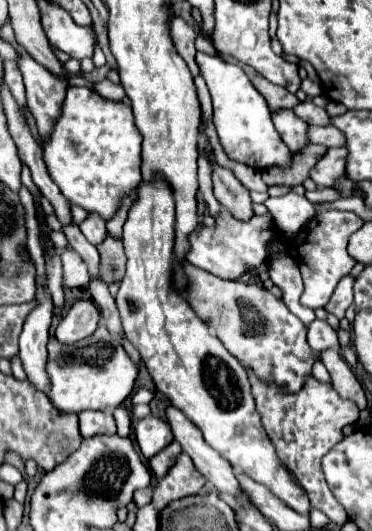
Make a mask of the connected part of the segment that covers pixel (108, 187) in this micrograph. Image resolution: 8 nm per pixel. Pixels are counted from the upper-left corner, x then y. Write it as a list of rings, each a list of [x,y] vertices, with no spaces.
[[[70,86],[62,116],[50,140],[44,142],[44,162],[52,180],[72,204],[82,206],[86,212],[100,214],[104,220],[112,220],[122,200],[142,180],[140,150],[142,136],[134,126],[132,106],[104,100],[88,88]]]

